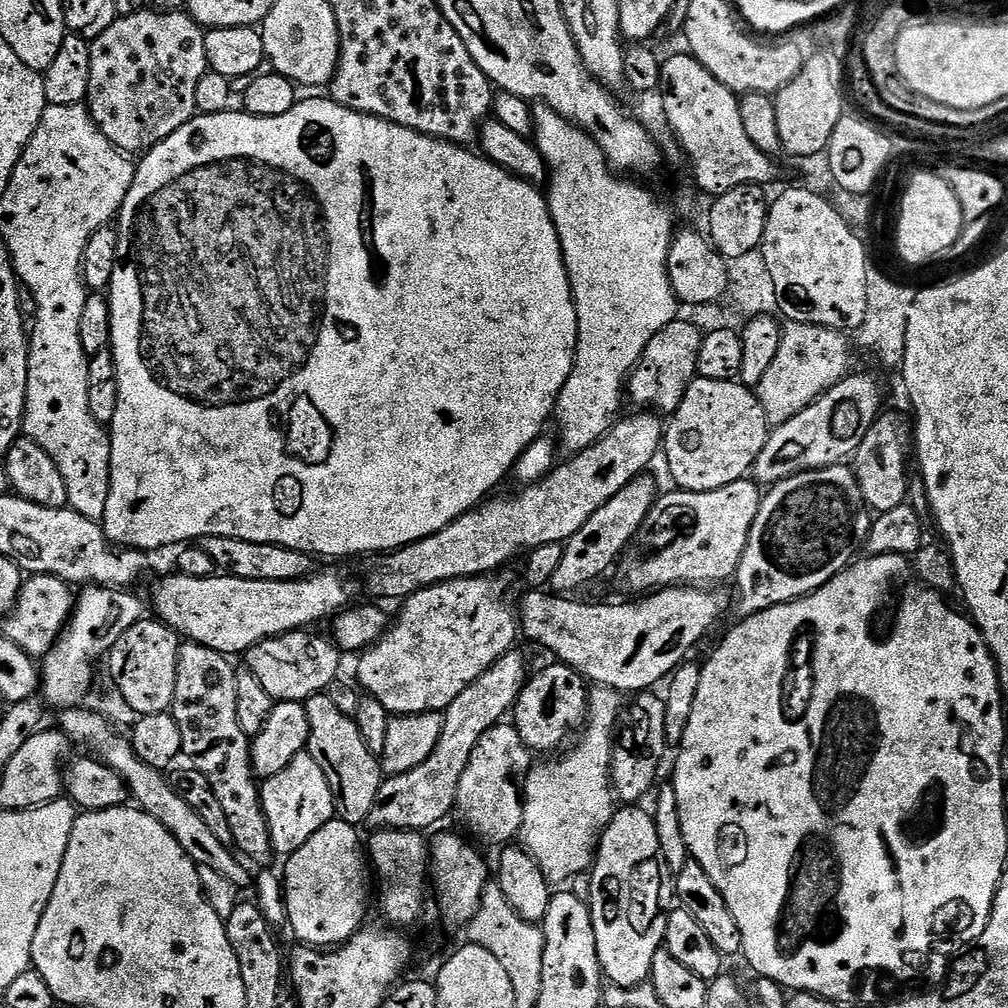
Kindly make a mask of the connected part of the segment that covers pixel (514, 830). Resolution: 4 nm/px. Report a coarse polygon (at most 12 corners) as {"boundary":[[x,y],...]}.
{"boundary":[[511,723],[480,736],[463,771],[456,818],[479,843],[519,835],[512,772],[529,749]]}

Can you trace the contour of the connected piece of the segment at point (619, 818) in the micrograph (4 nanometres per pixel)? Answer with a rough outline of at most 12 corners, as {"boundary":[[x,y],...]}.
{"boundary":[[620,806],[590,907],[600,971],[635,990],[664,947],[658,830]]}

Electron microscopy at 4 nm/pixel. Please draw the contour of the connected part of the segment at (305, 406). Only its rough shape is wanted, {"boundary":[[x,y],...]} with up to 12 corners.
{"boundary":[[325,100],[143,153],[102,527],[387,554],[553,419],[537,185]]}

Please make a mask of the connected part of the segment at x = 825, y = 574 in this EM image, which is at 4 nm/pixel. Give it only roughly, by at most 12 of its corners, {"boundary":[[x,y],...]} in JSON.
{"boundary":[[844,462],[763,493],[737,617],[809,596],[873,513]]}

